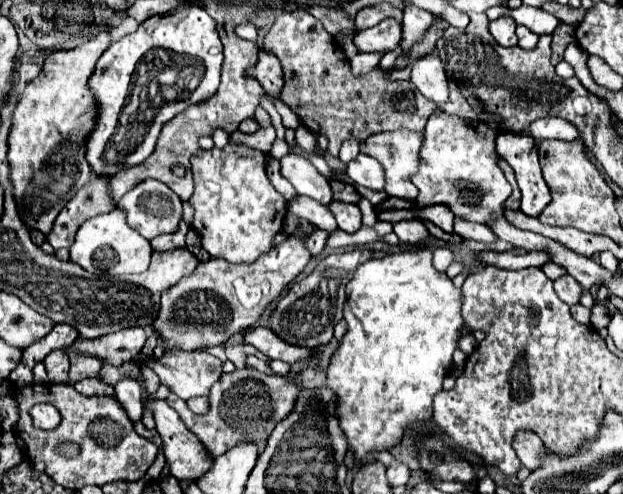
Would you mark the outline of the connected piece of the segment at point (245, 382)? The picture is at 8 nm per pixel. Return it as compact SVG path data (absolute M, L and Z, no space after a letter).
M246 366L220 376L220 380L212 386L208 394L210 408L206 414L194 414L192 410L188 410L186 402L180 400L176 394L168 396L168 404L180 414L186 428L192 434L196 434L198 440L204 444L208 458L218 458L240 442L266 444L276 424L294 412L298 394L300 386L296 384L294 378L278 374L262 374L256 368Z

